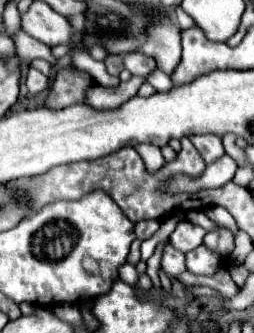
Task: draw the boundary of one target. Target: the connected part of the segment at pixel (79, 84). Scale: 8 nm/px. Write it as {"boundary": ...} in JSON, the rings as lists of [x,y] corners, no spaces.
{"boundary":[[[68,65],[58,71],[56,81],[46,95],[44,107],[58,109],[58,107],[68,107],[68,105],[76,105],[76,103],[84,105],[86,89],[90,89],[92,85],[94,85],[94,79],[86,71],[80,71],[72,65]]]}

